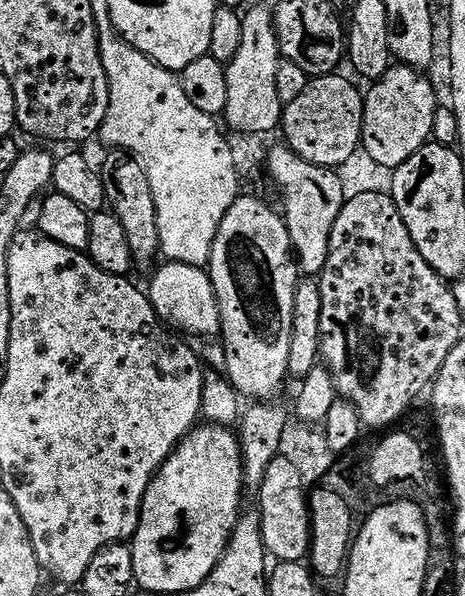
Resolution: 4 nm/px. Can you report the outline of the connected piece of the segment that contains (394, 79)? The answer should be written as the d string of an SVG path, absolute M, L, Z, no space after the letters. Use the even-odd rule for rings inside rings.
M391 66L373 93L365 96L365 117L361 148L378 163L382 170L403 166L415 150L432 137L433 116L439 100L432 82L424 71L404 66Z

